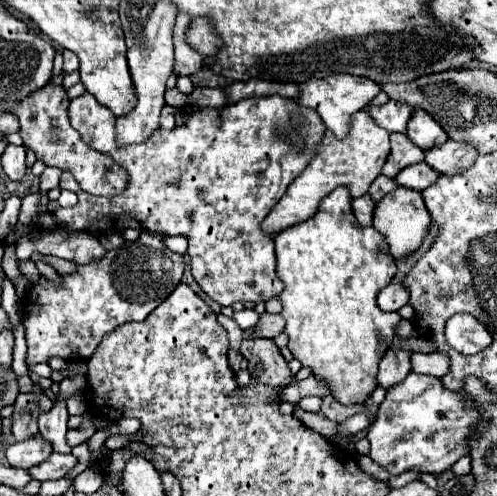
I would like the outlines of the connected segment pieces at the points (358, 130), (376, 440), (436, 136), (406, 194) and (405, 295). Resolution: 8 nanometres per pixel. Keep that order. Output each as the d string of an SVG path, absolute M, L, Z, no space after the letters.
M359 111L351 117L351 129L347 137L341 141L333 137L333 133L329 133L327 129L323 141L317 147L317 155L313 157L313 161L309 161L305 171L289 185L287 193L281 197L275 209L271 209L269 215L263 219L261 223L263 233L275 239L275 235L279 235L281 231L311 219L317 213L321 199L327 197L337 187L347 187L353 199L365 195L369 185L381 173L387 155L389 155L389 133L381 129L365 111Z
M411 371L405 381L387 391L387 397L379 405L377 421L367 433L371 441L369 455L391 475L405 471L441 475L469 453L469 439L475 433L473 429L479 427L479 421L479 407L465 401L459 391L445 389L437 377Z
M421 107L413 109L413 115L407 123L407 137L421 149L447 141L447 133L441 129L441 125L437 125L437 121L433 121Z
M395 189L389 195L385 195L377 205L375 205L375 215L373 215L373 227L383 235L385 243L389 245L389 255L393 259L403 259L411 253L415 253L427 231L429 231L429 223L431 223L431 215L423 203L421 193L413 191L413 189Z
M391 283L379 293L377 301L383 311L399 311L409 303L409 291L401 283Z

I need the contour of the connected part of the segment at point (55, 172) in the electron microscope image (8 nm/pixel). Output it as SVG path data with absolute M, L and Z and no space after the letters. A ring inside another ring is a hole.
M47 166L45 171L43 171L43 175L41 175L41 185L39 185L39 191L43 191L43 193L47 193L49 189L53 189L53 187L57 187L59 185L59 177L61 177L62 171L56 167Z

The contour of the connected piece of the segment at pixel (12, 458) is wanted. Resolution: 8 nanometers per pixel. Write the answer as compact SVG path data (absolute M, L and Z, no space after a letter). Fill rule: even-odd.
M37 435L37 437L29 437L29 439L23 439L23 441L9 445L5 455L13 467L27 471L33 465L43 463L51 455L51 445L47 439Z

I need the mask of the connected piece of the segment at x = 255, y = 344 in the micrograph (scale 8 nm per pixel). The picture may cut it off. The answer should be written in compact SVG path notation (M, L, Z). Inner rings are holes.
M243 331L241 353L249 361L249 373L253 379L273 385L275 389L289 385L291 371L273 339L255 337L255 333Z

